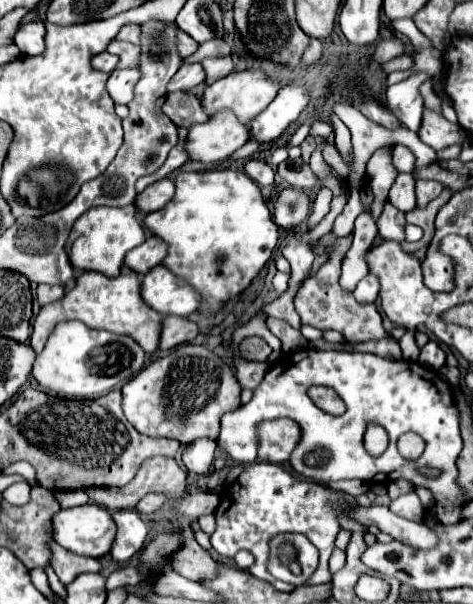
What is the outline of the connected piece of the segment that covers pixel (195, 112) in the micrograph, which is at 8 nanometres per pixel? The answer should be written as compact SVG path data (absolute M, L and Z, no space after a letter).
M173 92L173 94L169 94L165 104L163 104L163 112L177 126L185 126L185 128L191 128L193 124L209 120L209 116L205 114L199 98L191 92Z

